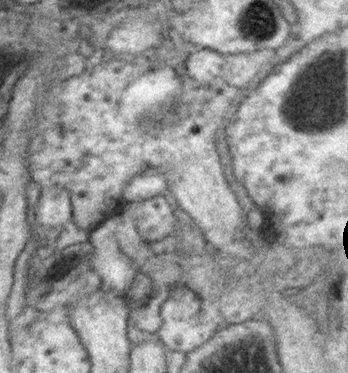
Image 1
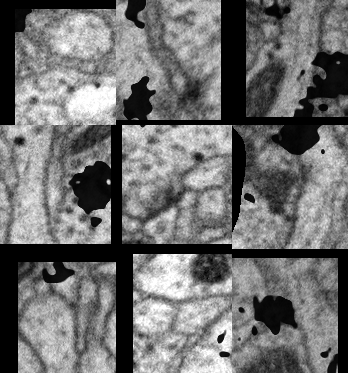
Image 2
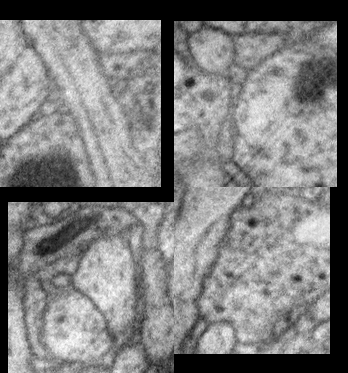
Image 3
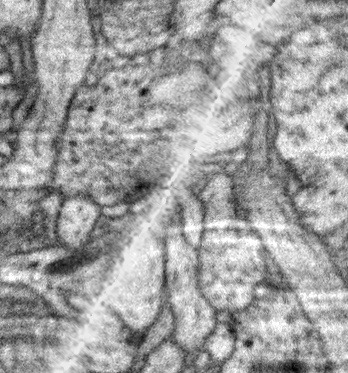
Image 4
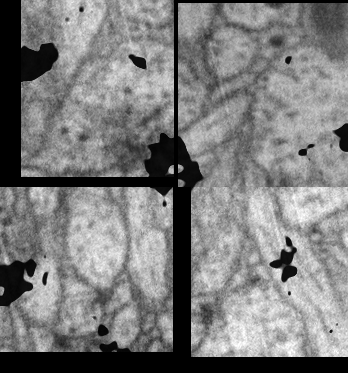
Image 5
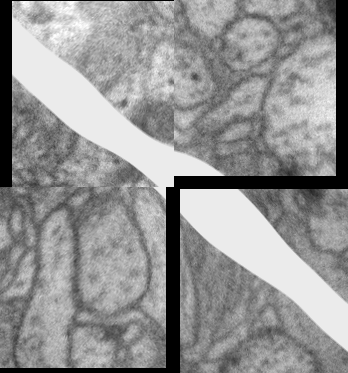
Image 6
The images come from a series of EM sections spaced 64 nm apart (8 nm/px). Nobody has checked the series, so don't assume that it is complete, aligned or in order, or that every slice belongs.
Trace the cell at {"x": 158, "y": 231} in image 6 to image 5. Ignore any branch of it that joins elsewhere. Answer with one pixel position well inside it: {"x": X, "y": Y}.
{"x": 149, "y": 256}

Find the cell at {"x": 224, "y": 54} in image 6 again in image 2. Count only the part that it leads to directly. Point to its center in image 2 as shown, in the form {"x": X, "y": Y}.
{"x": 154, "y": 317}

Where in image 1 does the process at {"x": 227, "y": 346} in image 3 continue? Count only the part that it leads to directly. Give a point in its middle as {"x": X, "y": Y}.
{"x": 53, "y": 208}

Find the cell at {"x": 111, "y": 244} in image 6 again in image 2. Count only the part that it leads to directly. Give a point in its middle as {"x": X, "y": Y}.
{"x": 50, "y": 326}

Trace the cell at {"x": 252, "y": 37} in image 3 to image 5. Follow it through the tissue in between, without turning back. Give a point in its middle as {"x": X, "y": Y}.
{"x": 273, "y": 40}

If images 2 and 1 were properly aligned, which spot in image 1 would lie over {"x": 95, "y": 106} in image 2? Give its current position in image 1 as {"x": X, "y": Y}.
{"x": 153, "y": 104}

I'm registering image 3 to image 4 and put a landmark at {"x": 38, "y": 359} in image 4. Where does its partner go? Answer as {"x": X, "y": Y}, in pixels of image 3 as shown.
{"x": 23, "y": 339}

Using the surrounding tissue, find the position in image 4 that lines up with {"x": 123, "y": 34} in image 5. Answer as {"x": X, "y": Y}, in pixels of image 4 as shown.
{"x": 110, "y": 71}

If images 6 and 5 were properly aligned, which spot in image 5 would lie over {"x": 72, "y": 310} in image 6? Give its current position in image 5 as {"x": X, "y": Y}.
{"x": 68, "y": 267}

